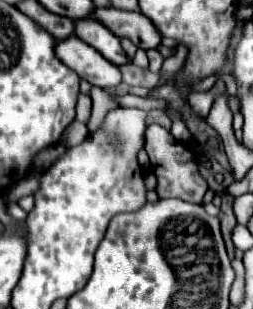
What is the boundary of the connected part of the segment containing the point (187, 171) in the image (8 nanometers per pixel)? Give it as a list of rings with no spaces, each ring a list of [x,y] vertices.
[[[149,125],[145,133],[145,151],[149,155],[149,163],[153,163],[153,173],[157,177],[157,195],[159,197],[177,197],[189,203],[201,203],[207,183],[197,171],[197,163],[193,161],[193,151],[177,141],[167,129],[161,125]]]

